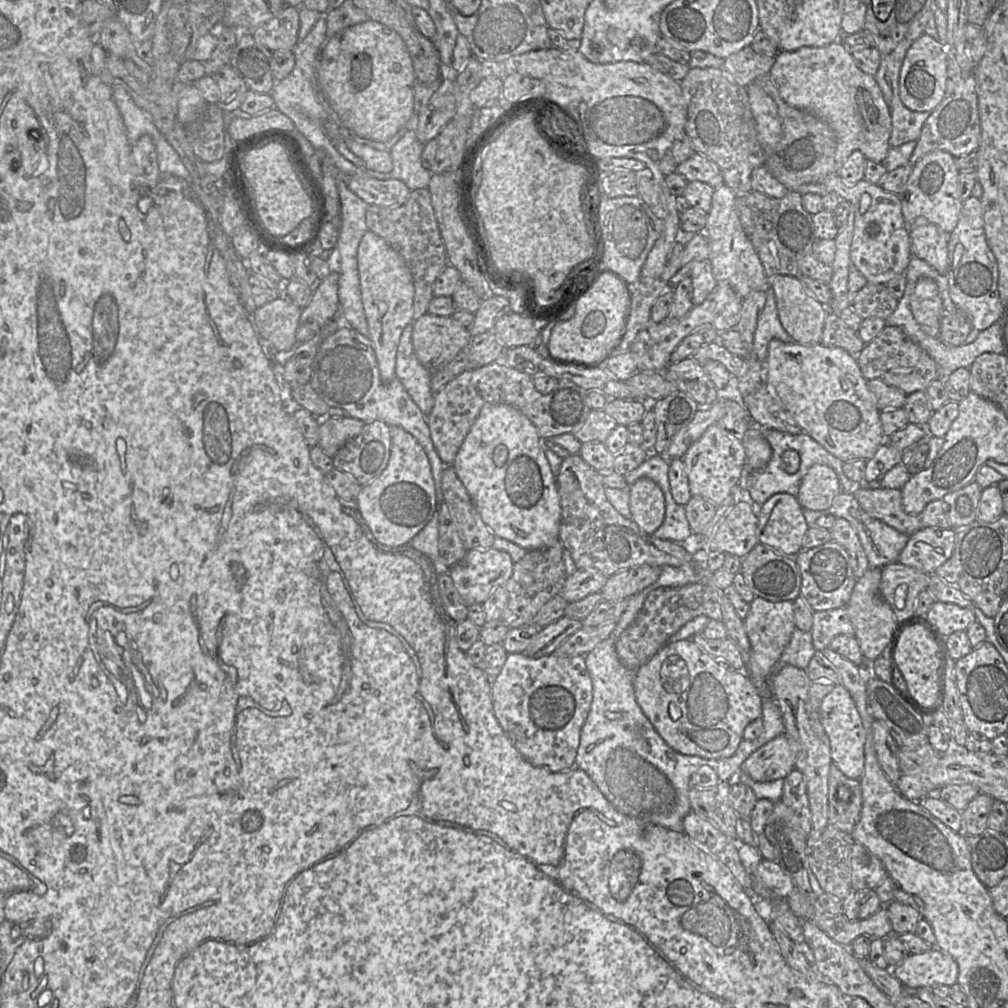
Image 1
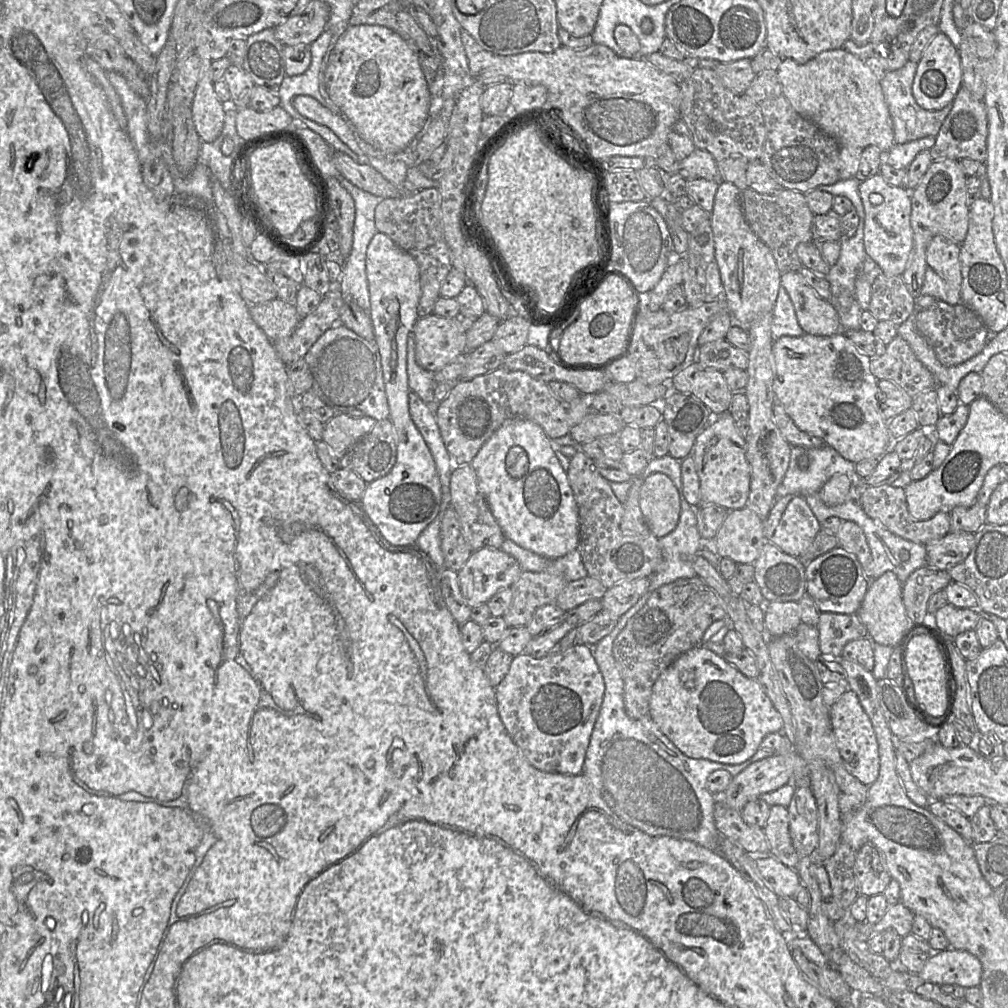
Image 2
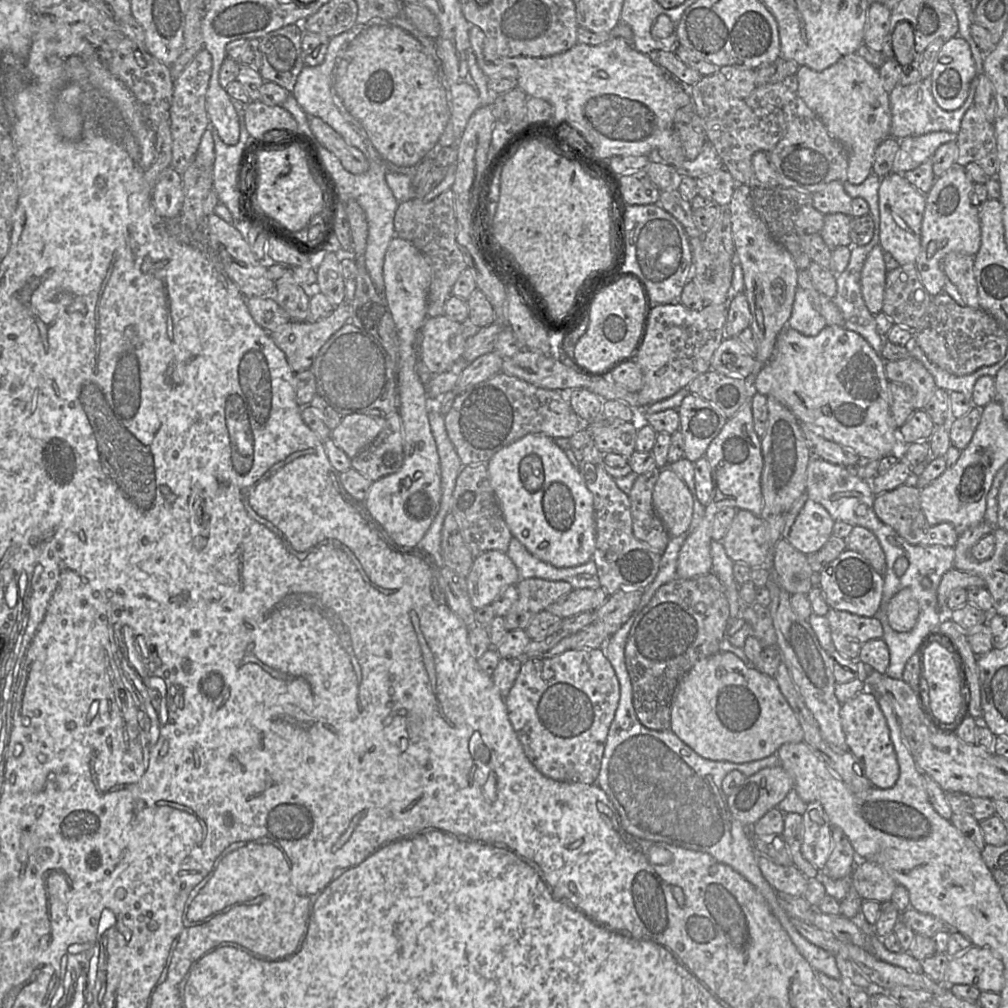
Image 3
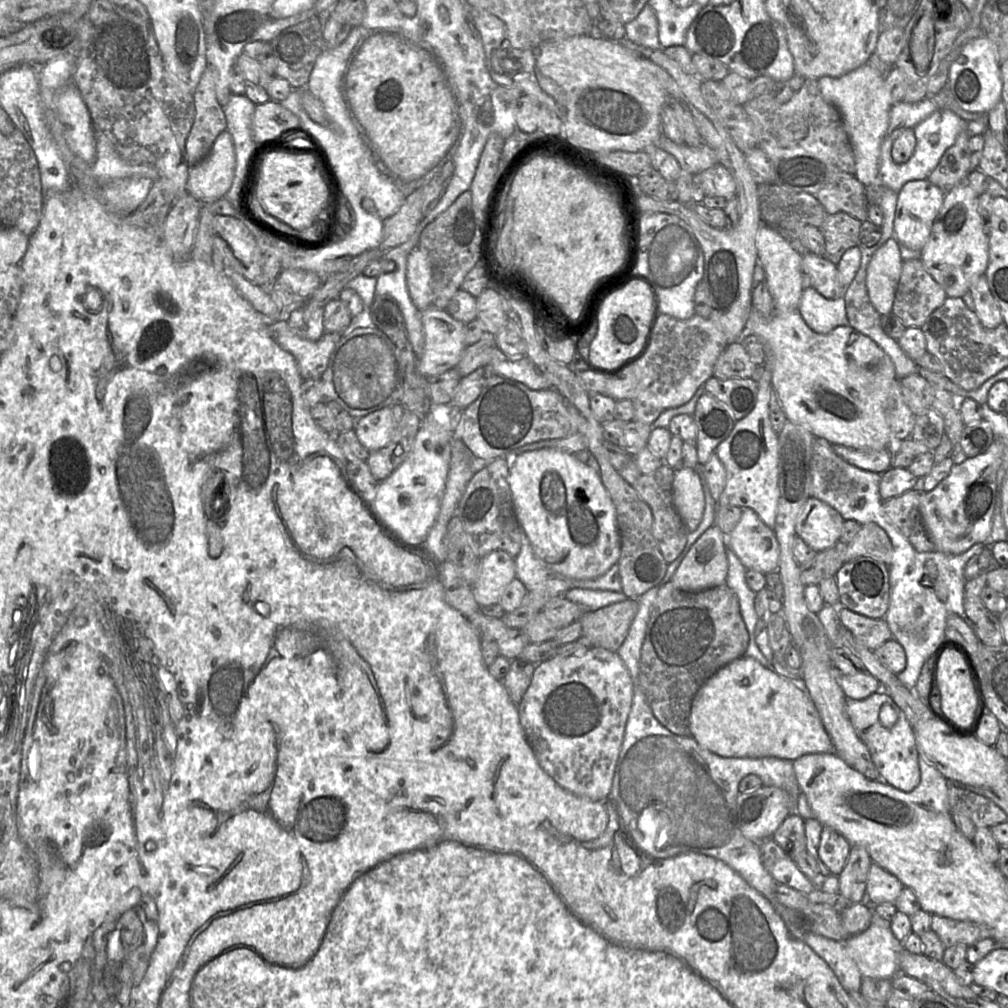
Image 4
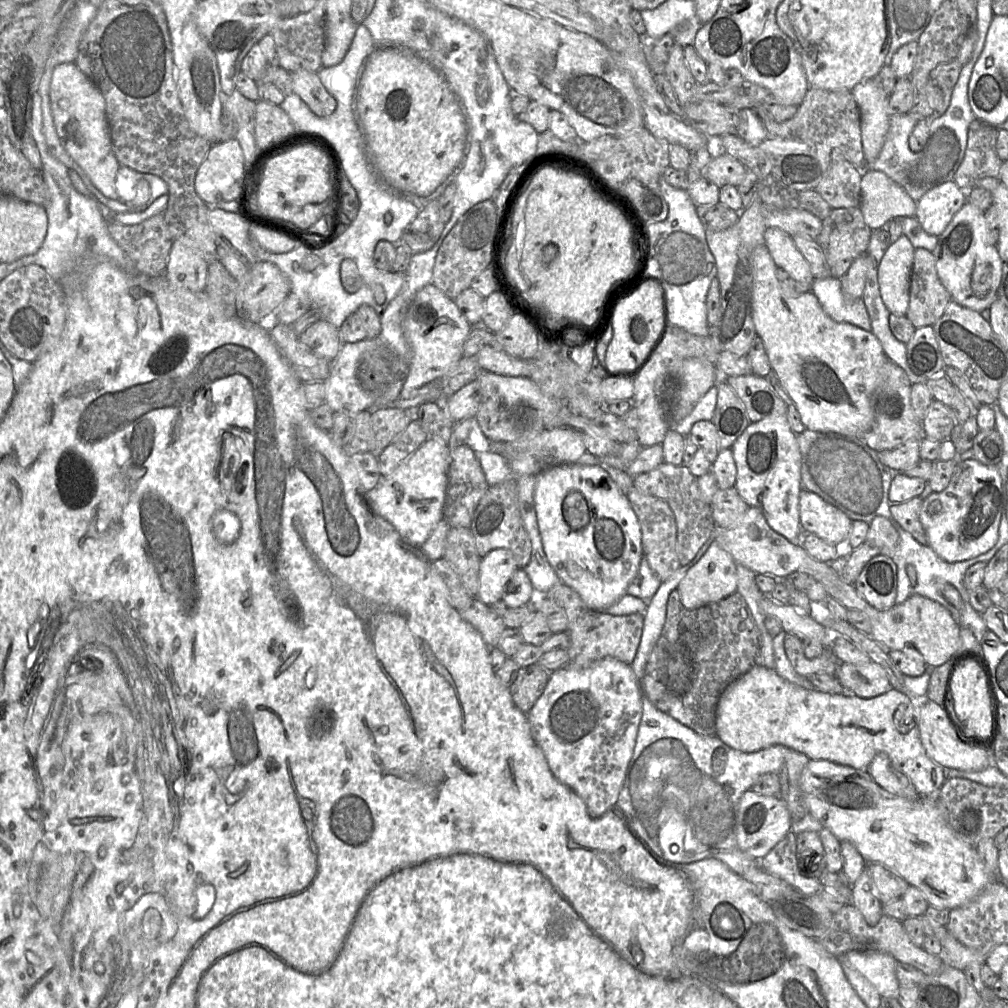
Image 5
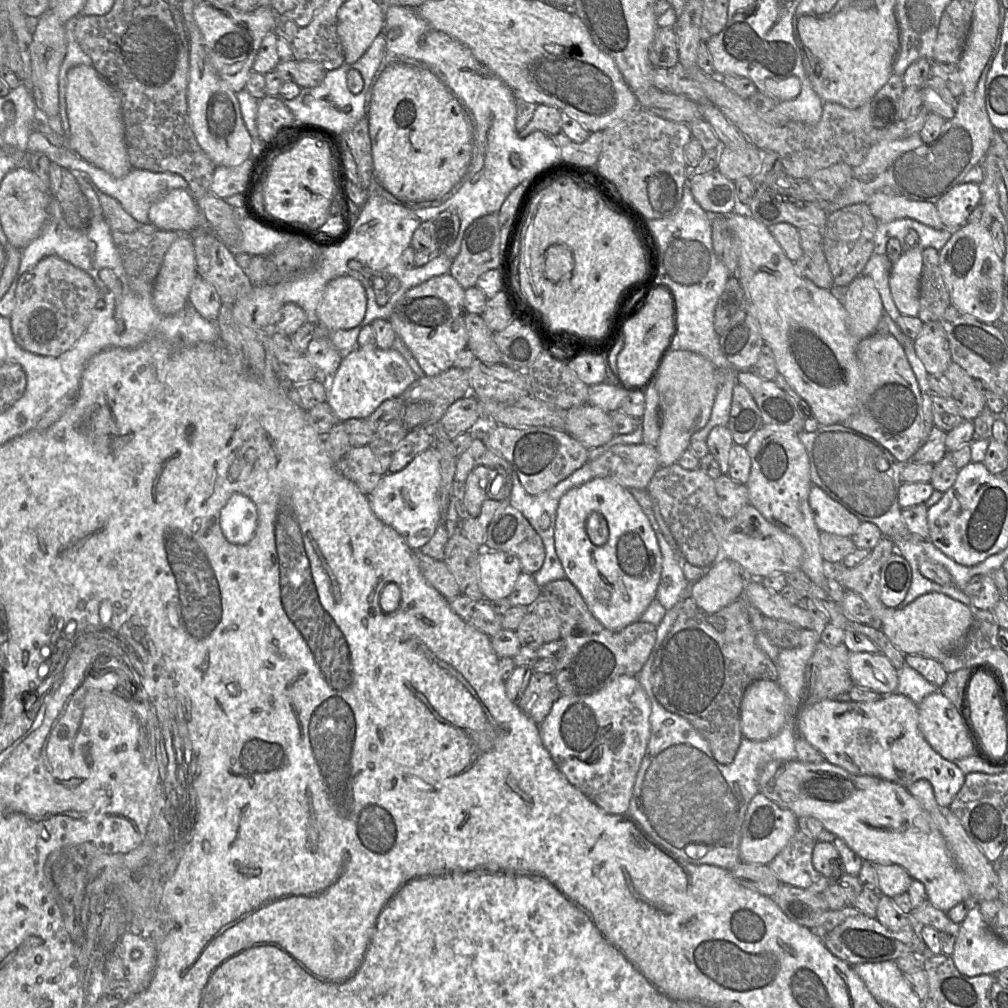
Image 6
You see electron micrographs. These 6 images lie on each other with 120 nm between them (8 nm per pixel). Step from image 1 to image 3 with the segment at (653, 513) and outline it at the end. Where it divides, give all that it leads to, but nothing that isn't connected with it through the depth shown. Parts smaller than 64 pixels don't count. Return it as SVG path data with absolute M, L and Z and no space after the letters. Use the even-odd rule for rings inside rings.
M661 471L653 489L652 504L671 537L677 537L689 528L693 515L692 494L674 472Z

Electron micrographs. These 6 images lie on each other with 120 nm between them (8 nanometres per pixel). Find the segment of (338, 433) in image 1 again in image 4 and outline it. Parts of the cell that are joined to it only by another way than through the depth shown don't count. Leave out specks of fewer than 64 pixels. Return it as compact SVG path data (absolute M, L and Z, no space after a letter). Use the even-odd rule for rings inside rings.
M401 405L384 407L360 419L353 428L359 442L369 451L385 446L400 421L405 409Z

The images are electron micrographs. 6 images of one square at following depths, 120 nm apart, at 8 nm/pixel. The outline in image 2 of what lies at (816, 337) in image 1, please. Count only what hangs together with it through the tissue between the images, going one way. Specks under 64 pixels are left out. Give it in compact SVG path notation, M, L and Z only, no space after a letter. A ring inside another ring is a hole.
M799 272L782 274L781 287L788 293L805 334L832 336L844 332L833 305L819 297Z

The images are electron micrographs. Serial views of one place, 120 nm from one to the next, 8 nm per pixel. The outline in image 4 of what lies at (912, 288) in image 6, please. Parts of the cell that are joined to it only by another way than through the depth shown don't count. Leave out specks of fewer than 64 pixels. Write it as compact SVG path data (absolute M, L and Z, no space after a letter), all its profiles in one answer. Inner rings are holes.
M893 237L878 248L868 264L866 285L869 298L881 315L892 312L903 263L902 246Z

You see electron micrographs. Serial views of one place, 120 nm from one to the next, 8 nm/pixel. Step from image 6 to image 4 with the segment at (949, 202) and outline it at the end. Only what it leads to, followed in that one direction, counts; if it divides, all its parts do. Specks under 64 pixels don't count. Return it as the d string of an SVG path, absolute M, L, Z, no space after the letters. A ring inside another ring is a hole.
M914 180L906 183L897 193L897 209L894 218L894 238L904 248L921 251L927 244L932 225L943 204L946 191L928 180Z

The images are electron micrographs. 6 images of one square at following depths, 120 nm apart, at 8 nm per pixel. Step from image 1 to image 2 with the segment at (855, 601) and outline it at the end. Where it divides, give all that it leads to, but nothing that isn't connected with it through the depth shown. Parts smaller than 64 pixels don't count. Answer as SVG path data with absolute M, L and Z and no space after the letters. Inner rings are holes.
M885 572L880 577L870 580L868 590L856 615L865 625L868 638L874 644L895 647L901 643L914 626L907 616L902 599L902 582L893 572Z

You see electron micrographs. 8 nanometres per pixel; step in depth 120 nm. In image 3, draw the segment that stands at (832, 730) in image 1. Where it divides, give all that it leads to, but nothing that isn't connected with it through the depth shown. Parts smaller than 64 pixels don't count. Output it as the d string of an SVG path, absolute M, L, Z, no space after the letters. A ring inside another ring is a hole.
M867 689L858 693L841 704L840 718L847 746L861 766L862 774L875 787L883 789L893 787L899 778L899 765L877 696Z

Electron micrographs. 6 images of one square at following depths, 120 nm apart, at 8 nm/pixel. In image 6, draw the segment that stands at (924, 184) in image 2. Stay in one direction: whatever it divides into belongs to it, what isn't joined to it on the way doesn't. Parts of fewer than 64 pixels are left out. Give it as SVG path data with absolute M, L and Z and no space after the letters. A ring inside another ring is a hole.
M969 222L958 228L939 251L939 264L949 292L951 305L984 323L997 324L1001 320L1004 315L1003 261L995 250L992 236L987 228Z

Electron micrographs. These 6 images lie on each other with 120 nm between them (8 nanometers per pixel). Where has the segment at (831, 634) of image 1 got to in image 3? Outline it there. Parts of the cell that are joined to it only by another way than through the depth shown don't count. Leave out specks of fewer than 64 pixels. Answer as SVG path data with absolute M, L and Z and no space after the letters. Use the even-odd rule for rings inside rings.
M830 609L826 618L836 651L850 660L858 660L862 646L869 640L881 639L884 633L877 617L862 617Z

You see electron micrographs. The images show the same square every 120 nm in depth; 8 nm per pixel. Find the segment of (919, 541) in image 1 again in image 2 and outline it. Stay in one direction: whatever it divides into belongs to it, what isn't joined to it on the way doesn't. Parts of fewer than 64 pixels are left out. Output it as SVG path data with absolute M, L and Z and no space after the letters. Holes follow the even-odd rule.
M950 531L944 537L927 543L926 566L948 570L963 562L972 548L973 540L974 533Z

